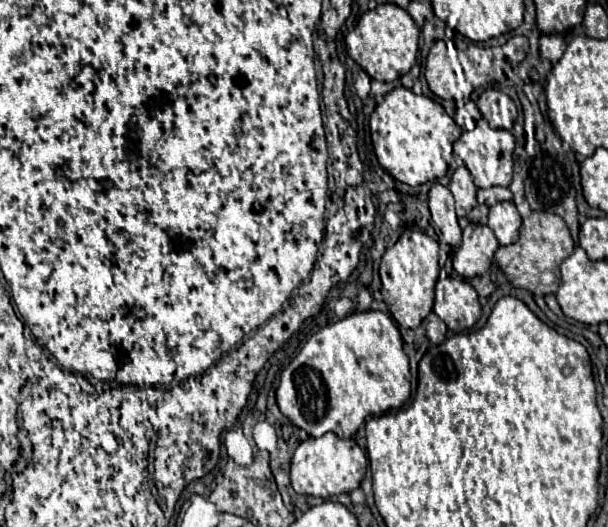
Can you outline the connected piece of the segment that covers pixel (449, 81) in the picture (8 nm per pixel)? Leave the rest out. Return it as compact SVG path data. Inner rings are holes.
M436 41L426 57L426 69L424 69L428 87L434 95L440 99L454 99L456 95L456 75L450 67L450 61L446 57L446 45L444 41Z

